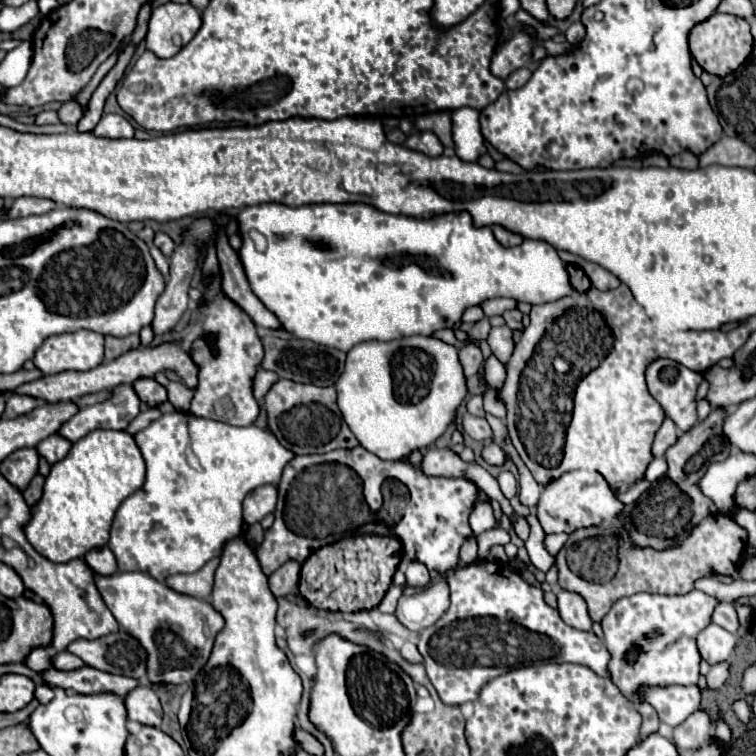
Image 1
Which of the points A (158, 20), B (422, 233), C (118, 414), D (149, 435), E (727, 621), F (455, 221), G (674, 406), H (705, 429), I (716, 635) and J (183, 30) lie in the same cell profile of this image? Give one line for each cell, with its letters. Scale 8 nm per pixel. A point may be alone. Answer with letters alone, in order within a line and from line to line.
A J
B F
C
D
E
G
H
I

